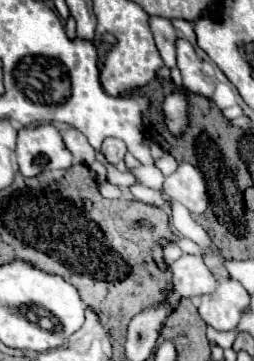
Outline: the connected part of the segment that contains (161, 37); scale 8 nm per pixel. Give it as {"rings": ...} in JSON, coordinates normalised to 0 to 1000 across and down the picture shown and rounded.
{"rings":[[[591,47],[583,58],[591,69],[591,86],[606,97],[606,114],[614,114],[614,130],[630,141],[630,158],[646,163],[654,186],[685,186],[693,180],[693,152],[685,152],[685,108],[701,102],[693,80],[677,75],[669,53],[654,47]]]}

